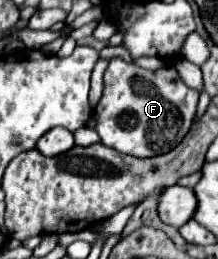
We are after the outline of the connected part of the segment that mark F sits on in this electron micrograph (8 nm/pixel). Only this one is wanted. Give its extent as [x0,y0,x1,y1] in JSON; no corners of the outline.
[96,58,198,158]

